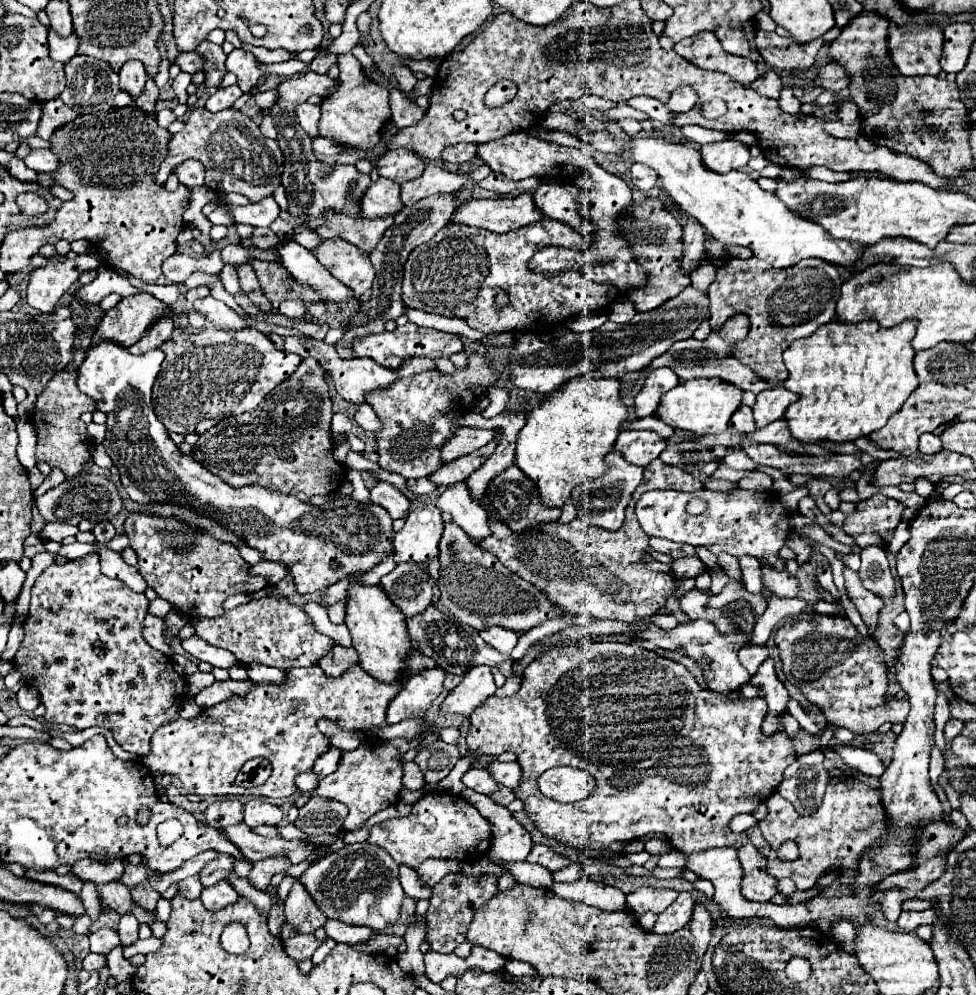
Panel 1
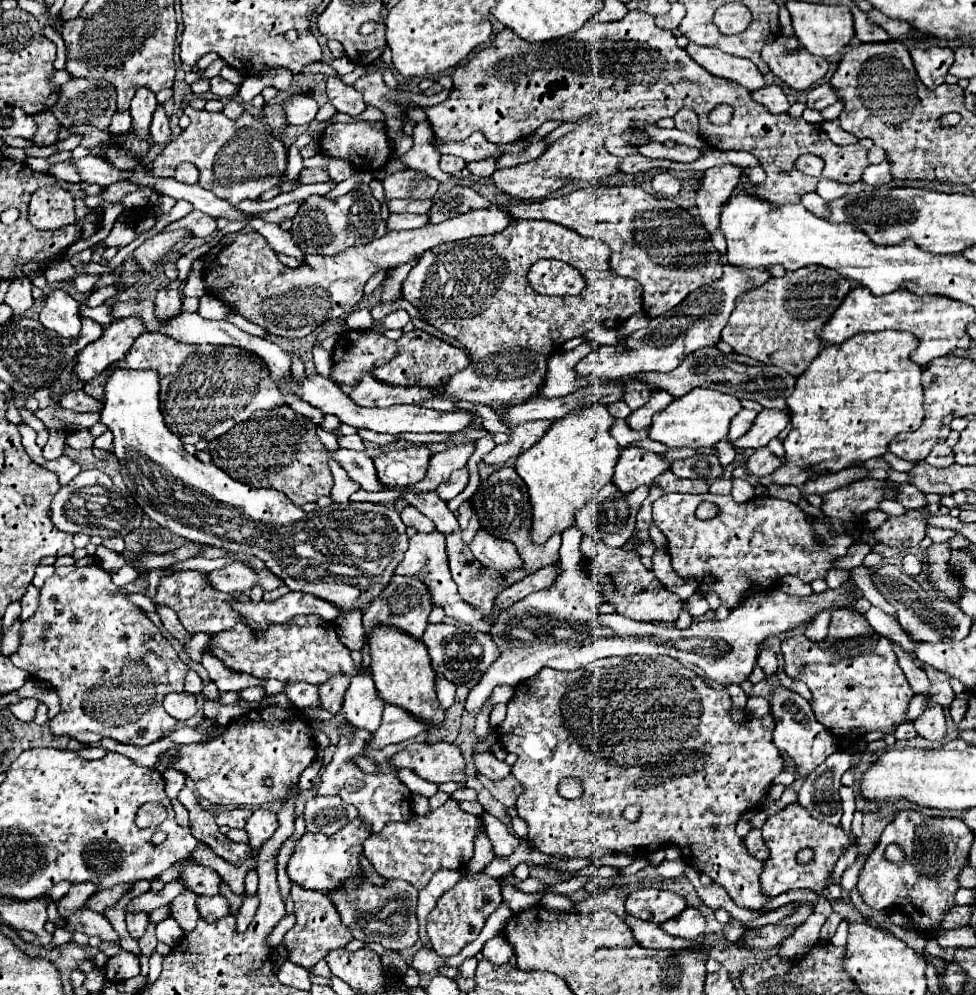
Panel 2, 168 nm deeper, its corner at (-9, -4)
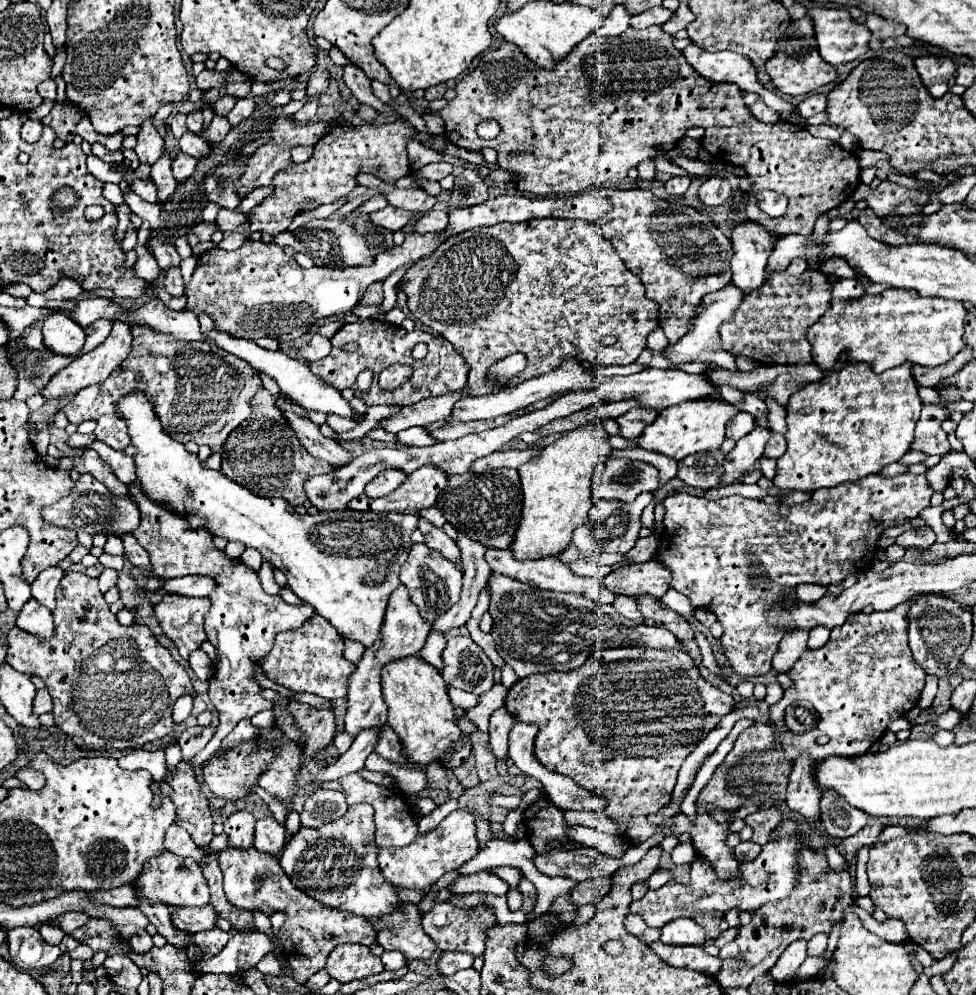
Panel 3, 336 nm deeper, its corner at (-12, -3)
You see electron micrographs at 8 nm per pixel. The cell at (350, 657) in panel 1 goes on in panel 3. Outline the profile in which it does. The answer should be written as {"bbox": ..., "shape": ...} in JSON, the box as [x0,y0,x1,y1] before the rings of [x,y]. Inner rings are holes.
{"bbox":[287,701,335,763],"shape":[[[289,701],[287,711],[297,719],[299,729],[307,735],[303,761],[309,763],[321,749],[325,749],[331,743],[335,735],[335,713],[333,709],[315,709],[299,701]]]}

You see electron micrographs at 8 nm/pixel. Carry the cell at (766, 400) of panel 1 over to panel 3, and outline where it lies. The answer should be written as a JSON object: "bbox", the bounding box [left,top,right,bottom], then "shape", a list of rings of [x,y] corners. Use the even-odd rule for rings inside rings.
{"bbox":[721,425,771,485],"shape":[[[755,425],[755,429],[751,433],[747,433],[745,437],[741,437],[735,445],[735,449],[725,457],[725,475],[721,479],[721,483],[729,485],[733,483],[737,477],[745,475],[755,461],[763,455],[765,443],[771,437],[771,429],[769,427],[761,427]]]}

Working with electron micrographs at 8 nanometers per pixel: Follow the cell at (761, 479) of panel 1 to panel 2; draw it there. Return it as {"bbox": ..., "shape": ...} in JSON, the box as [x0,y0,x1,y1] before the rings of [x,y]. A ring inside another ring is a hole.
{"bbox":[772,330,924,486],"shape":[[[888,330],[888,332],[874,332],[874,334],[870,334],[870,332],[856,334],[856,336],[848,338],[846,342],[842,342],[840,346],[822,348],[820,354],[816,356],[816,360],[808,366],[808,370],[806,370],[802,376],[798,376],[796,388],[794,388],[794,392],[792,392],[790,398],[788,398],[788,412],[790,412],[792,430],[790,430],[790,434],[788,434],[786,440],[784,440],[784,450],[786,450],[784,458],[786,458],[786,462],[784,462],[780,468],[776,468],[776,470],[772,472],[772,478],[774,478],[778,484],[800,486],[800,484],[804,484],[806,480],[810,480],[812,476],[826,474],[826,472],[834,474],[834,472],[840,472],[840,470],[844,470],[844,468],[858,466],[858,464],[862,464],[862,462],[866,462],[866,460],[870,460],[870,458],[880,458],[880,456],[884,456],[884,454],[888,452],[888,444],[892,442],[892,438],[894,438],[896,434],[916,430],[916,428],[920,426],[920,422],[922,422],[922,416],[924,416],[924,408],[922,408],[924,388],[922,388],[922,384],[920,384],[922,368],[910,360],[910,352],[916,348],[916,344],[918,344],[918,342],[916,342],[916,338],[914,338],[912,334]]]}

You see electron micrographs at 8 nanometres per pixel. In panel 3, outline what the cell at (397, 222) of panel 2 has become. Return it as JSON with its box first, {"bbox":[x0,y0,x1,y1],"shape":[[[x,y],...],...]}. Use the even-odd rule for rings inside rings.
{"bbox":[413,209,449,233],"shape":[[[431,209],[431,211],[427,211],[425,215],[421,215],[421,217],[415,221],[413,229],[415,229],[417,233],[431,233],[431,231],[441,231],[441,229],[445,229],[447,223],[449,223],[449,215],[447,215],[445,211],[435,211],[435,209]]]}

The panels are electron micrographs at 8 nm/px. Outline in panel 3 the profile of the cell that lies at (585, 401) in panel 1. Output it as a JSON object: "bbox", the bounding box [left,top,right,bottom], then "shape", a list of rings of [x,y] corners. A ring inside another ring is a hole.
{"bbox":[511,425,611,559],"shape":[[[583,425],[573,431],[563,433],[555,443],[547,445],[541,449],[541,455],[537,459],[531,459],[529,463],[523,463],[517,471],[523,483],[523,517],[521,525],[515,535],[515,545],[511,545],[511,551],[519,559],[543,559],[559,553],[559,549],[565,549],[571,543],[573,529],[577,525],[583,525],[589,521],[589,509],[593,505],[593,493],[591,493],[591,483],[593,475],[597,469],[611,457],[611,445],[609,445],[609,435],[597,425]]]}

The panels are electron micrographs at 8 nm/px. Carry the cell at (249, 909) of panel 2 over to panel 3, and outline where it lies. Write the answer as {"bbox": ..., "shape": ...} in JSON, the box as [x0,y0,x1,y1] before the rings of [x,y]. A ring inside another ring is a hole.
{"bbox":[197,929,279,973],"shape":[[[253,929],[253,931],[235,931],[235,933],[231,935],[229,943],[227,943],[217,955],[213,955],[213,957],[207,957],[207,955],[205,955],[205,957],[197,963],[197,967],[199,967],[199,971],[203,971],[203,973],[243,973],[243,971],[255,967],[255,965],[259,963],[259,959],[261,959],[265,953],[269,953],[269,951],[273,951],[275,955],[279,955],[279,951],[271,945],[271,941],[269,941],[269,937],[267,937],[265,933],[261,933],[261,931],[257,931],[257,929]]]}

